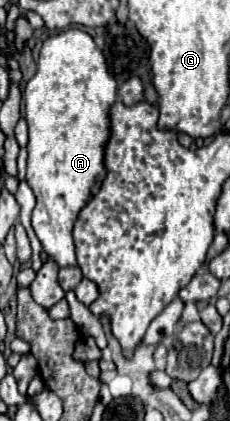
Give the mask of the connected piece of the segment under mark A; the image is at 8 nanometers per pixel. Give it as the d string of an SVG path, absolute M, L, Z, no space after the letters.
M78 28L50 36L44 42L38 60L38 72L24 88L24 114L28 122L26 182L36 196L32 228L42 242L42 248L56 260L58 266L76 266L72 242L74 220L82 206L100 190L106 178L104 150L110 138L110 108L116 102L117 90L117 80L109 71L102 50L86 32Z

